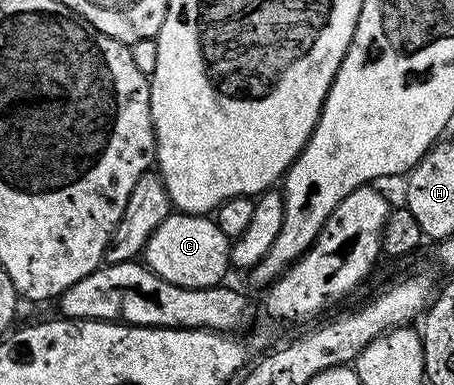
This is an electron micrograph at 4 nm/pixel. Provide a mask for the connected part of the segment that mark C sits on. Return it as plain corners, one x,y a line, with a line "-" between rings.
173,211
153,235
149,235
141,257
147,268
161,275
161,279
177,283
177,287
204,289
224,280
223,276
229,270
231,246
221,227
217,227
210,216

